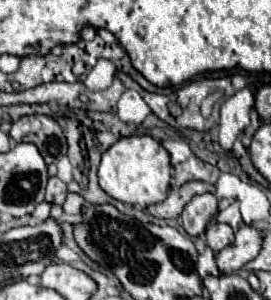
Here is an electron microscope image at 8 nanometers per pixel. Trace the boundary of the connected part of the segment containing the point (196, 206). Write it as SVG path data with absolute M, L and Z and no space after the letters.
M211 192L193 196L181 214L181 224L187 230L187 234L191 236L203 234L207 228L207 222L217 214L217 206L219 206L219 200Z

